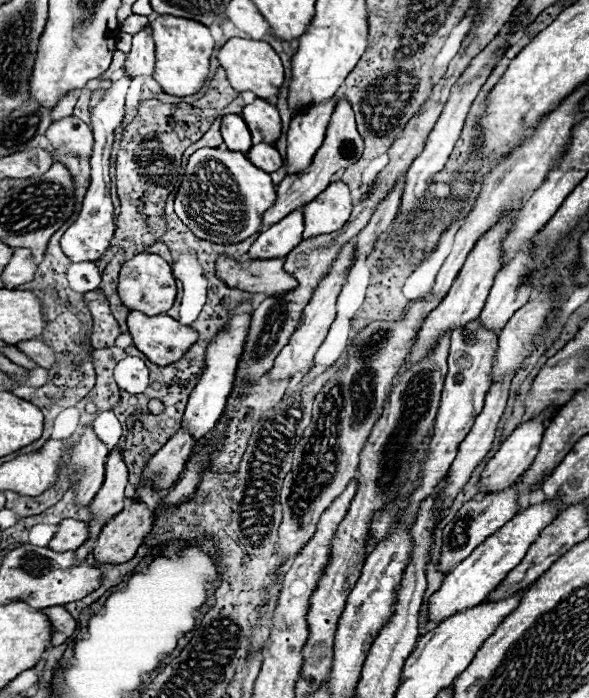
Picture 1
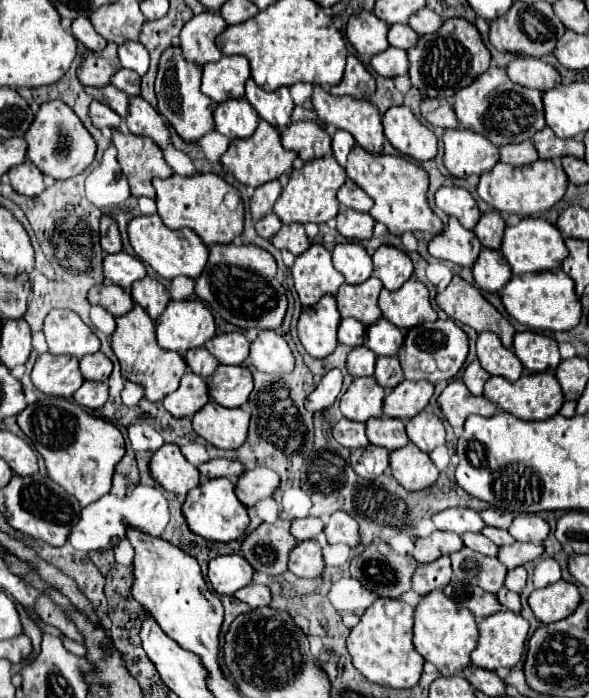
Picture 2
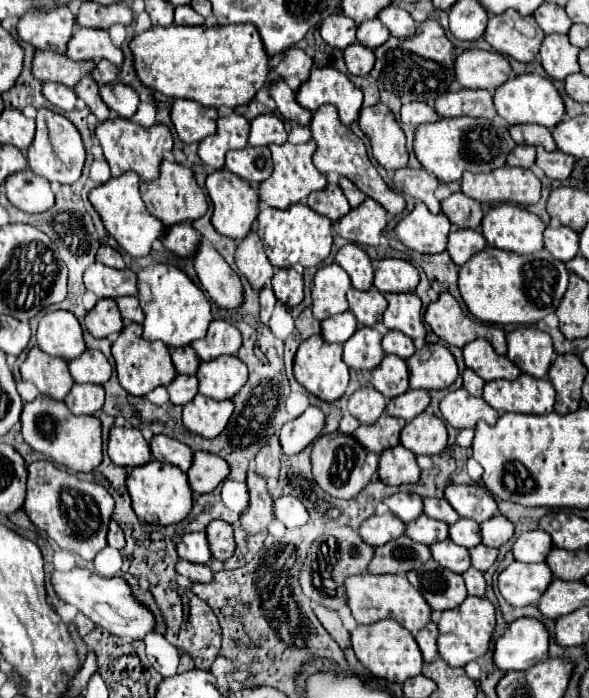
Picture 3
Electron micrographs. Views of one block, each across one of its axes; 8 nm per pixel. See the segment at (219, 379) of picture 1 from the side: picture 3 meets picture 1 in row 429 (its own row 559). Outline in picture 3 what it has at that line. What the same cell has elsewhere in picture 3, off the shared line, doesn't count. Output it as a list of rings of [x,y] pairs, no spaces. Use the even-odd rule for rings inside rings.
[[[204,532],[184,534],[184,536],[178,540],[178,546],[176,546],[176,548],[178,548],[178,556],[180,556],[182,560],[196,562],[196,564],[208,564],[208,562],[212,562],[210,544],[208,544]]]

